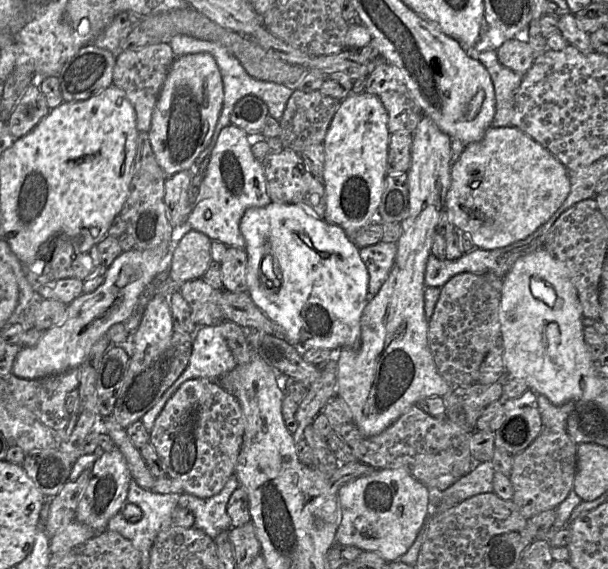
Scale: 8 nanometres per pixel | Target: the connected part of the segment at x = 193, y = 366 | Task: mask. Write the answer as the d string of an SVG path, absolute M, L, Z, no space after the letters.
M221 324L215 326L198 327L195 332L193 349L188 366L175 380L175 382L162 394L155 405L149 411L147 411L140 420L150 433L157 416L165 406L166 402L186 380L193 378L219 379L220 377L231 373L237 365L238 364L235 357L229 349L229 346L223 336L223 326Z

